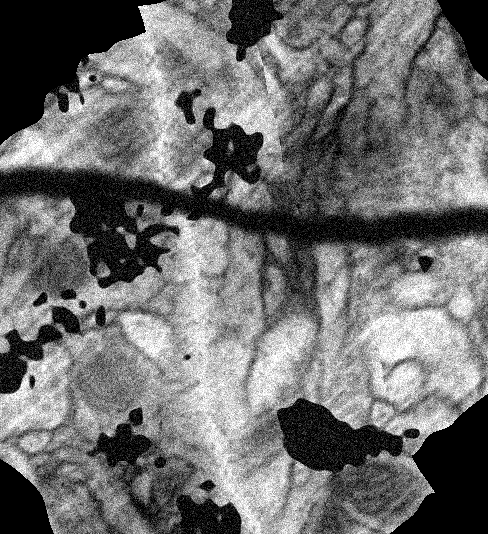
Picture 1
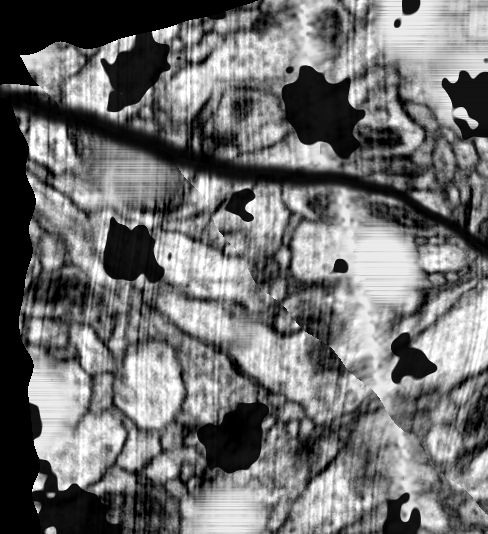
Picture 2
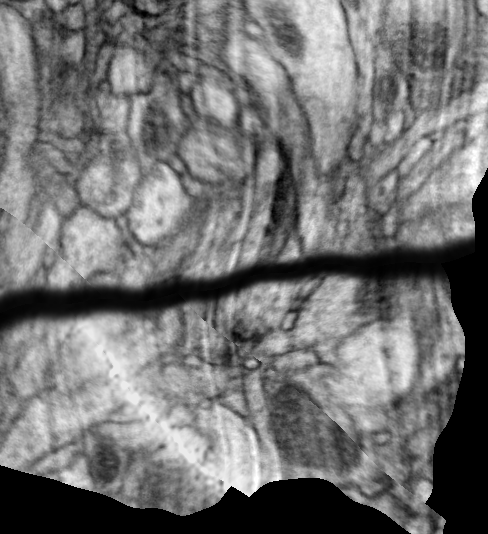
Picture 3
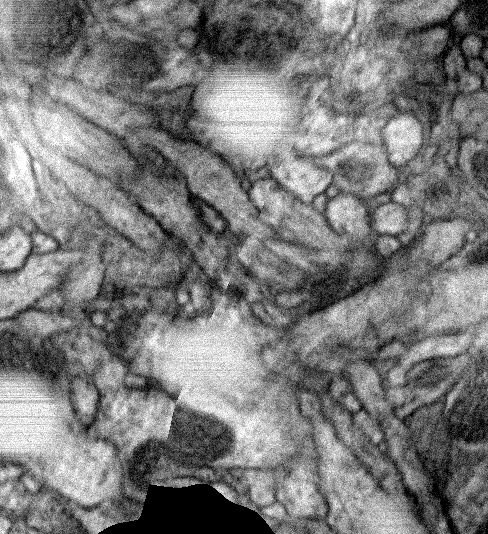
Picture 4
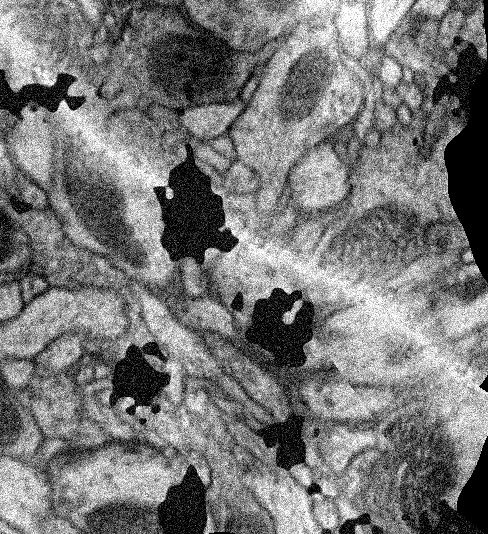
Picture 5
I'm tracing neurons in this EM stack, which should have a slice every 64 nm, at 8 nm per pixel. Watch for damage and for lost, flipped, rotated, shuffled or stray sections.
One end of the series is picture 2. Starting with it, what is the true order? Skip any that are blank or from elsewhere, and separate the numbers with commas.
2, 3, 4, 1, 5

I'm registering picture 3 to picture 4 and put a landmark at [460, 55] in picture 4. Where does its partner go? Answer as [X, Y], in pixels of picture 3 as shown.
[62, 11]

